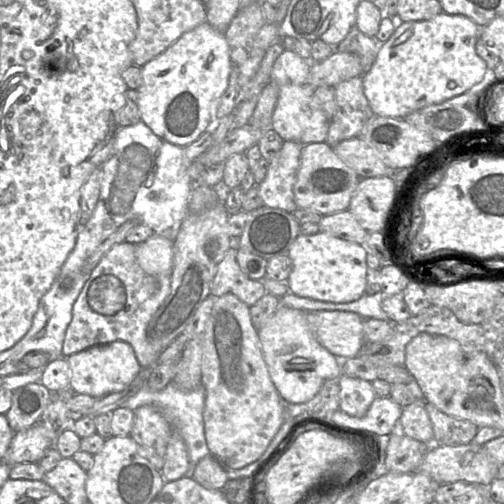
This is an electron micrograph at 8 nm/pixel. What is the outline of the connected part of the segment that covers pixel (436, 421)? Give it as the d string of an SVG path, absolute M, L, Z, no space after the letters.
M427 402L425 408L433 428L432 445L462 445L473 441L479 429L476 424L449 416Z

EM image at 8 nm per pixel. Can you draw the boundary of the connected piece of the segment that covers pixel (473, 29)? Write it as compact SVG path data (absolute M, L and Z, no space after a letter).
M441 12L435 17L415 22L398 22L392 36L380 44L372 66L362 75L363 91L372 114L405 118L429 105L445 102L481 82L487 72L486 62L476 53L481 27L463 15Z

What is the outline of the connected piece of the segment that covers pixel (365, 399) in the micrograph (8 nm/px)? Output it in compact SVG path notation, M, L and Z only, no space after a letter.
M341 374L338 378L340 387L339 409L350 416L364 416L377 397L371 382Z

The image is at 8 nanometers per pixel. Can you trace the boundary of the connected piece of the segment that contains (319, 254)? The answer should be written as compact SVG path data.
M318 232L300 234L291 244L287 256L293 267L287 279L289 292L300 297L332 303L359 299L366 288L367 250L358 243Z

